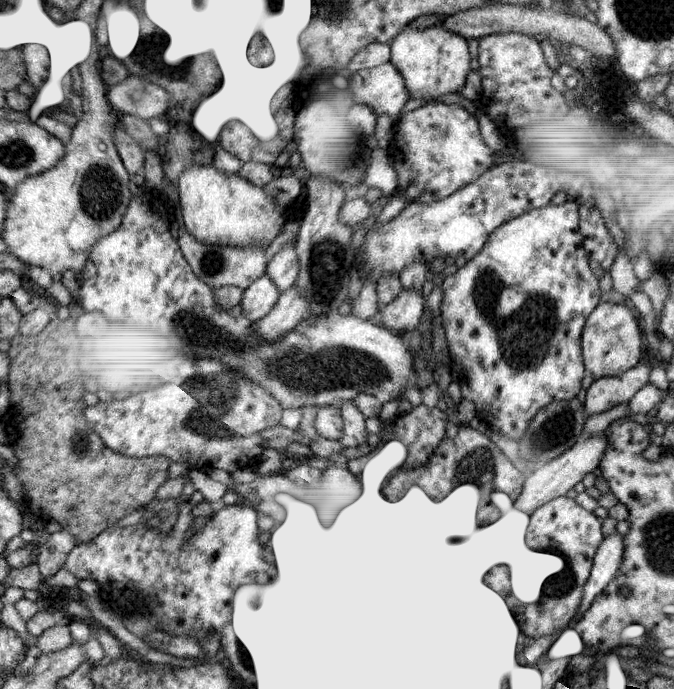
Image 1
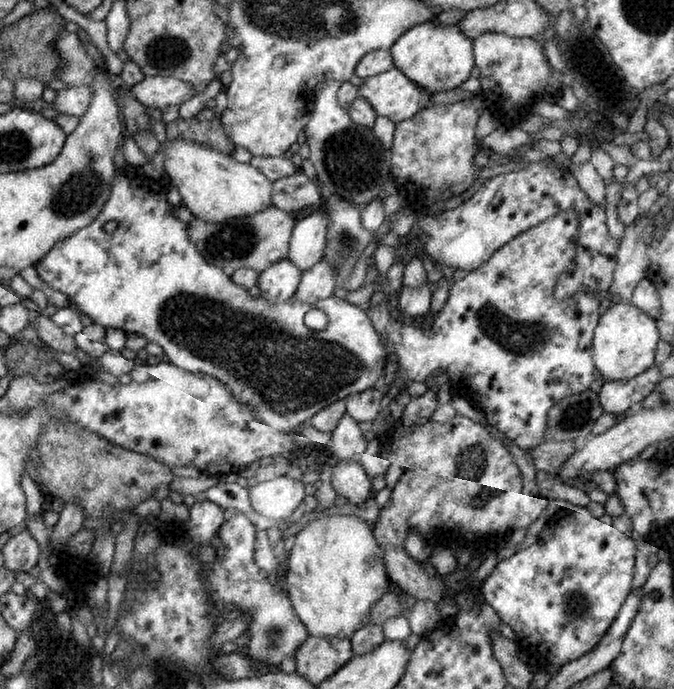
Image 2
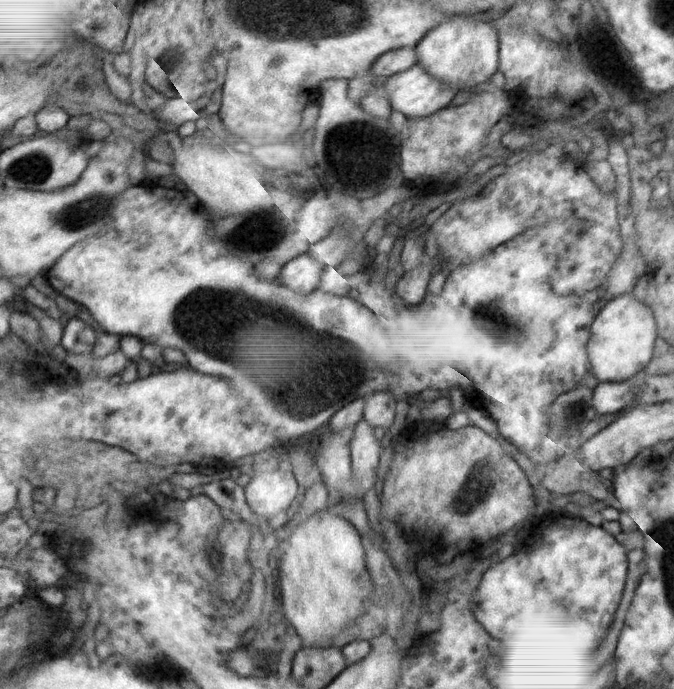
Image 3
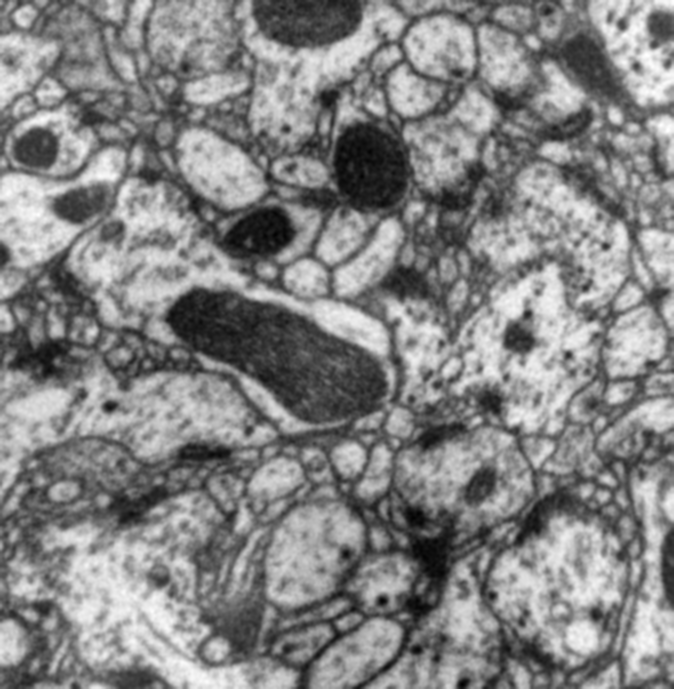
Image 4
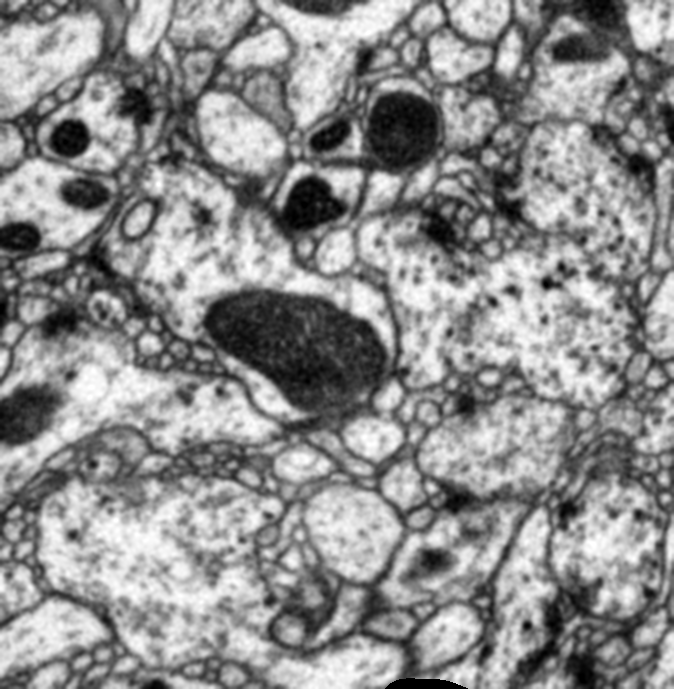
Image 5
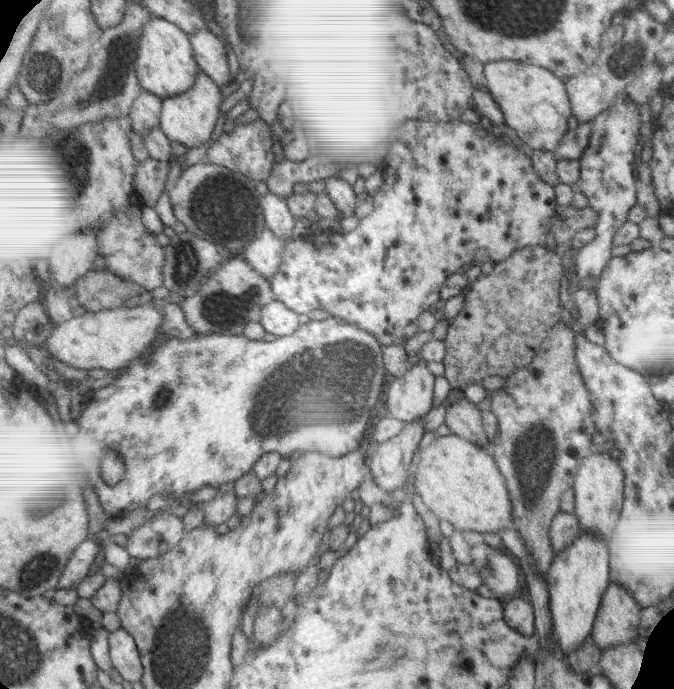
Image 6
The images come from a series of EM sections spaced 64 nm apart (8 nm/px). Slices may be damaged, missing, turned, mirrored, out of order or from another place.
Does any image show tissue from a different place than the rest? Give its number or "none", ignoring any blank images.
none

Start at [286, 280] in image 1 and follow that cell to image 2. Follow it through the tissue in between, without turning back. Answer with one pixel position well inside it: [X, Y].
[308, 241]

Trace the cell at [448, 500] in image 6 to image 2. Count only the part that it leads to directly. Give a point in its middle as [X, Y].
[336, 571]

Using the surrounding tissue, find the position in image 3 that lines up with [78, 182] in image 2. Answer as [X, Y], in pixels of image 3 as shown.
[95, 198]

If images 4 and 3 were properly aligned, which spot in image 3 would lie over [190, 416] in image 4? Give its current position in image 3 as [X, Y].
[185, 424]

